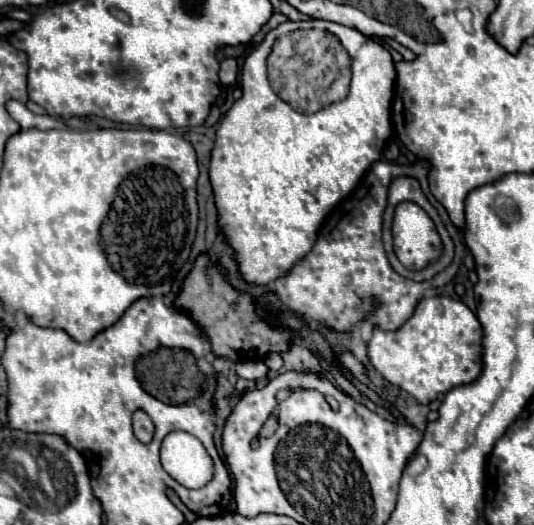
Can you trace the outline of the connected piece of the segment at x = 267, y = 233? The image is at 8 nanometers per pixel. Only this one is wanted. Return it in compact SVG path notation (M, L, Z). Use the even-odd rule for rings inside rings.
M321 19L288 20L270 31L247 56L241 72L243 96L231 106L217 128L217 140L209 166L219 224L225 226L225 234L237 252L239 268L247 282L269 284L289 272L289 268L313 248L321 224L335 204L349 196L371 164L381 158L382 150L394 132L391 130L389 108L395 76L391 54L381 44L353 28ZM311 28L333 32L333 36L337 36L337 40L343 44L351 56L351 84L349 94L341 100L341 104L329 104L315 114L299 114L271 90L267 80L267 58L278 37L294 30Z

